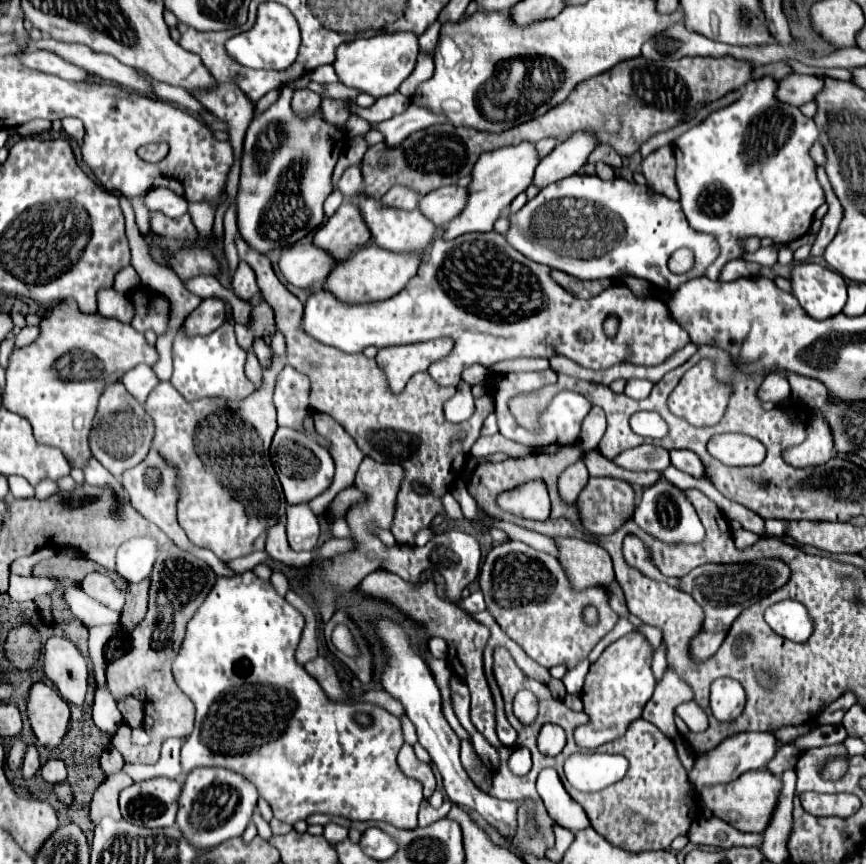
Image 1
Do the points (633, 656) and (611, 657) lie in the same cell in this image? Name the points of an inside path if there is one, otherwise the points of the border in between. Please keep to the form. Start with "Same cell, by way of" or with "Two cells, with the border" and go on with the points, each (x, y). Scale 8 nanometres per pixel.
Same cell, by way of (622, 659)

